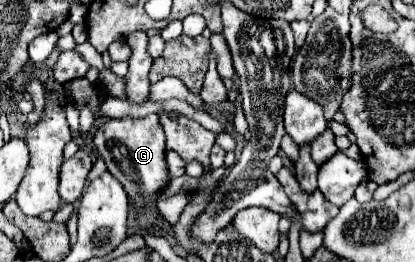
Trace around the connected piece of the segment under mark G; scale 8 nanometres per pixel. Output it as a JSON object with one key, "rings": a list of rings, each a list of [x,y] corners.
{"rings":[[[150,114],[146,118],[114,118],[100,124],[94,134],[94,146],[98,154],[106,160],[108,172],[124,186],[128,196],[136,206],[136,222],[150,230],[156,226],[158,212],[154,194],[168,184],[168,170],[164,162],[164,130],[160,126],[158,114]]]}

